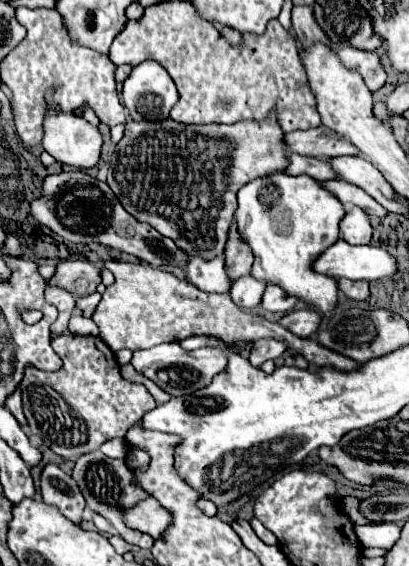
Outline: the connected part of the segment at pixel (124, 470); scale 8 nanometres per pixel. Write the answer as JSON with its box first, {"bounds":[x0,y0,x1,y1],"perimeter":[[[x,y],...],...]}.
{"bounds":[71,450,153,548],"perimeter":[[[101,450],[97,452],[89,452],[85,456],[81,456],[71,472],[71,478],[77,482],[77,486],[81,488],[81,494],[87,502],[87,508],[91,508],[93,512],[101,514],[105,520],[109,520],[113,524],[113,528],[119,532],[119,536],[133,546],[139,548],[151,548],[153,546],[153,538],[149,534],[137,532],[133,528],[129,528],[123,520],[123,514],[133,508],[135,504],[139,504],[141,500],[149,498],[149,492],[145,492],[133,478],[133,472],[127,468],[125,460],[115,460],[115,458],[107,458]]]}

